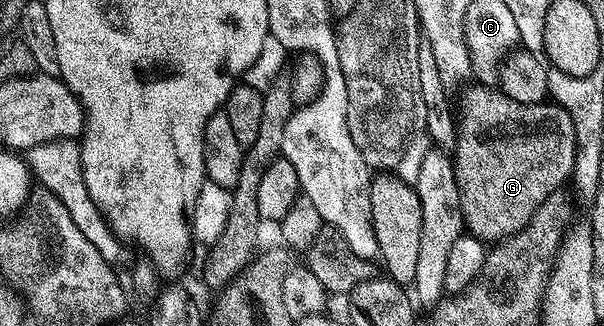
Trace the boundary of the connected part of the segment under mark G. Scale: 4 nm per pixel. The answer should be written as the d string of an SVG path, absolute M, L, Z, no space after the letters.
M471 84L471 87L460 96L459 106L457 102L457 125L453 130L453 139L455 138L453 161L455 175L457 176L457 188L461 196L463 225L466 233L470 234L472 238L480 240L512 238L514 234L521 232L521 228L525 228L525 224L529 224L529 220L533 220L533 212L537 212L537 208L541 208L541 204L545 204L545 200L549 200L549 196L553 196L553 192L563 190L568 185L573 172L573 160L575 159L575 149L577 148L577 136L573 132L573 120L569 116L569 112L565 112L565 108L561 108L557 104L547 105L517 103L516 100L510 99L509 96L503 94L499 88L482 84Z

